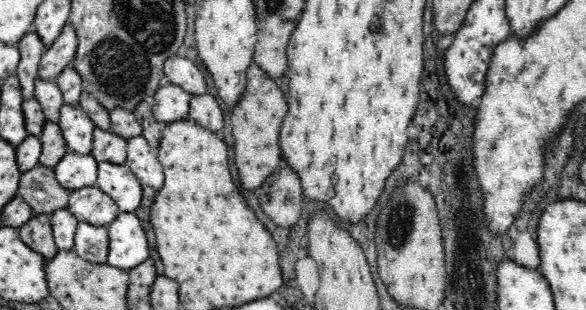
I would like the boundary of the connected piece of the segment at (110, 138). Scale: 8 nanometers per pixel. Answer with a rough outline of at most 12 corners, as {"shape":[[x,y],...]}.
{"shape":[[95,127],[98,163],[124,164],[126,139]]}

